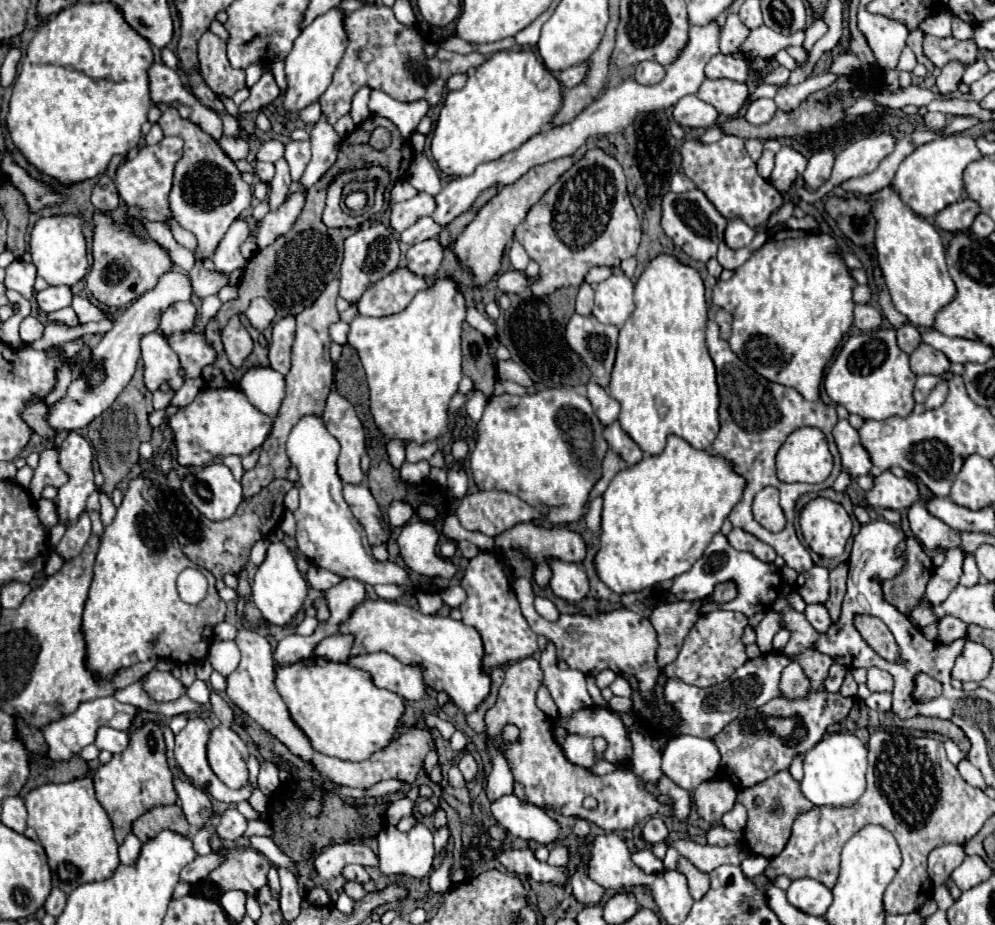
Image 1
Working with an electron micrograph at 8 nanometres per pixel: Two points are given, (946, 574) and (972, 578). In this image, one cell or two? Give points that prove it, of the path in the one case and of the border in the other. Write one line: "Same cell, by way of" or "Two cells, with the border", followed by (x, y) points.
Two cells, with the border (959, 585), (959, 581), (962, 575), (962, 566), (965, 554)

